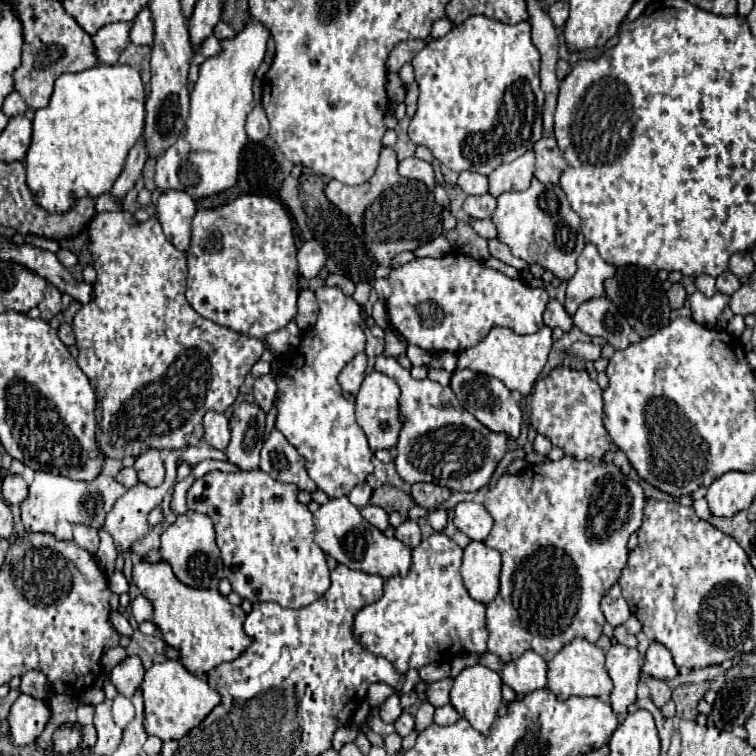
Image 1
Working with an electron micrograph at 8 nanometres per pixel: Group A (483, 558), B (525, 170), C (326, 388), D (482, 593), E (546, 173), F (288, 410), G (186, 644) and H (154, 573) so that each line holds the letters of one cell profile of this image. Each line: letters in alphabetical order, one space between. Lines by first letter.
A D
B
C F
E
G H

